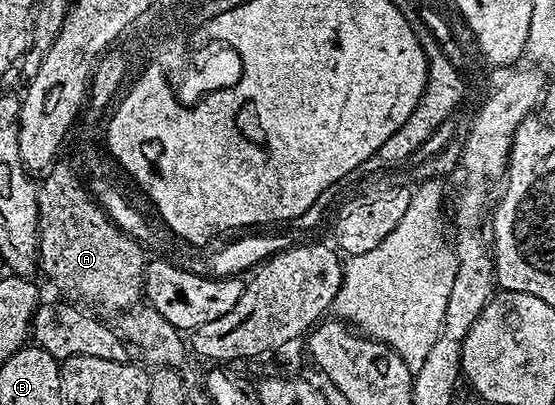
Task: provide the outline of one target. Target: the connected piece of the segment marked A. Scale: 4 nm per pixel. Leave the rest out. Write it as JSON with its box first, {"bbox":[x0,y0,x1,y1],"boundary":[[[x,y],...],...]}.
{"bbox":[37,166,146,311],"boundary":[[[56,166],[44,175],[45,179],[40,179],[37,188],[40,269],[61,290],[70,290],[113,310],[128,311],[143,298],[146,251],[138,239],[109,218],[100,203],[94,201],[86,183],[73,175],[71,167]]]}

